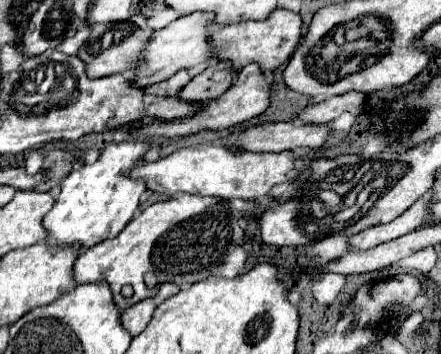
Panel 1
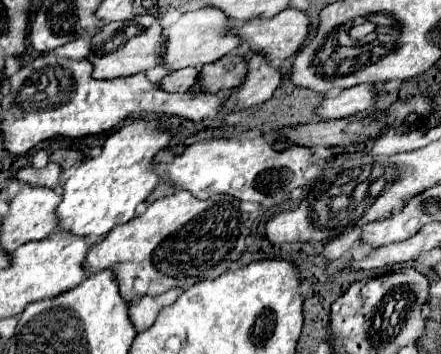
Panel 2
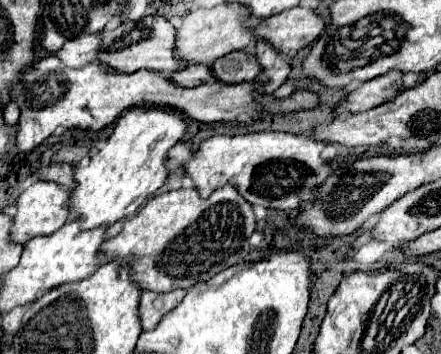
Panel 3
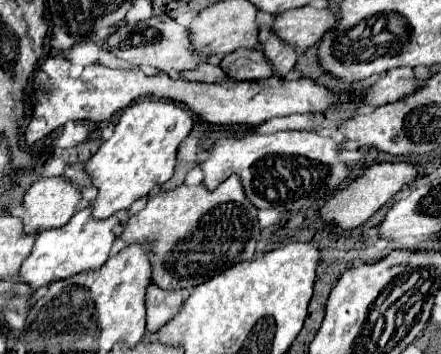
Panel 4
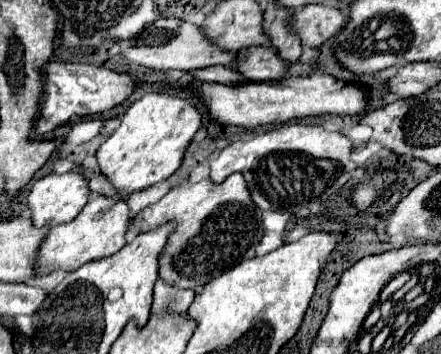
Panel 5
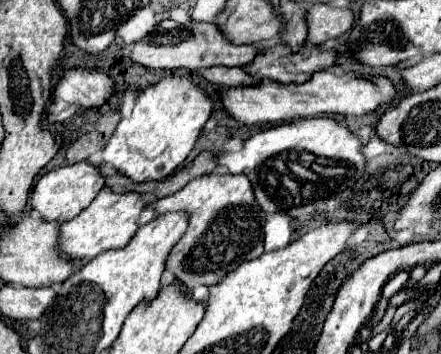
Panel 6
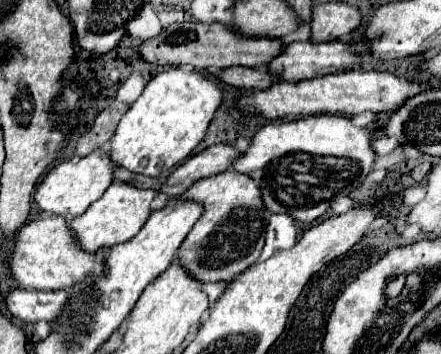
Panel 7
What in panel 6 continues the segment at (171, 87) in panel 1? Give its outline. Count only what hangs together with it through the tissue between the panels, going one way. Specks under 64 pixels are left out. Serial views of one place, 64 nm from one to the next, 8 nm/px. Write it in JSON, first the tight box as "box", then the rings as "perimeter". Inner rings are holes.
{"box":[202,66,256,88],"perimeter":[[[214,66],[202,72],[202,76],[218,86],[228,86],[228,88],[240,88],[240,86],[248,86],[248,84],[256,84],[256,80],[252,76],[248,76],[248,72],[244,72],[244,68],[240,66],[232,66],[232,68],[224,68],[224,66]]]}

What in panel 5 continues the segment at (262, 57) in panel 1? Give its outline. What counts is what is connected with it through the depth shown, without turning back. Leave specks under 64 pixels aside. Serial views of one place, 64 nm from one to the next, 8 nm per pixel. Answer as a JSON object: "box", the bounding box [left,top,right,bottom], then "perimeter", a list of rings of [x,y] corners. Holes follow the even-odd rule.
{"box":[292,4,348,46],"perimeter":[[[308,4],[300,12],[294,12],[292,26],[302,38],[302,46],[320,46],[336,36],[348,18],[338,8],[324,4]]]}

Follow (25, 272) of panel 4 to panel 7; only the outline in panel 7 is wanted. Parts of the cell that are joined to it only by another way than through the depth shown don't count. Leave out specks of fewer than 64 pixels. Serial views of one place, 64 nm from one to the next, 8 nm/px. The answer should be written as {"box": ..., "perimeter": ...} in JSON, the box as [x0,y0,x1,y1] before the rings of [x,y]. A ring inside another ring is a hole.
{"box":[70,182,160,252],"perimeter":[[[112,182],[112,186],[104,192],[102,198],[98,198],[92,206],[88,206],[88,210],[84,214],[70,220],[70,228],[74,230],[74,236],[80,242],[80,246],[88,252],[96,252],[102,246],[108,248],[114,244],[122,244],[140,232],[142,224],[152,214],[150,204],[158,194],[160,192],[156,192],[152,188],[146,190],[146,188],[128,184],[128,182]]]}

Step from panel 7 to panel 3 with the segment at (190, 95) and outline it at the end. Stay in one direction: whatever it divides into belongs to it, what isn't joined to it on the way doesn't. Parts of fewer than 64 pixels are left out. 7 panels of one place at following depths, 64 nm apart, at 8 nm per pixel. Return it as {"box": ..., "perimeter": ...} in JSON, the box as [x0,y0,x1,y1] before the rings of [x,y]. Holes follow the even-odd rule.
{"box":[70,106,186,228],"perimeter":[[[150,106],[150,108],[132,108],[128,110],[124,116],[118,118],[114,132],[110,134],[110,138],[106,140],[104,148],[98,150],[88,166],[78,166],[76,168],[76,182],[78,186],[72,190],[70,194],[70,212],[74,212],[74,216],[82,216],[84,224],[82,228],[96,228],[100,224],[108,224],[112,226],[116,220],[124,218],[124,216],[132,216],[136,214],[138,206],[152,196],[166,180],[168,180],[168,150],[182,140],[182,136],[186,134],[186,120],[184,116],[180,116],[178,110],[174,108],[162,108],[162,106]]]}

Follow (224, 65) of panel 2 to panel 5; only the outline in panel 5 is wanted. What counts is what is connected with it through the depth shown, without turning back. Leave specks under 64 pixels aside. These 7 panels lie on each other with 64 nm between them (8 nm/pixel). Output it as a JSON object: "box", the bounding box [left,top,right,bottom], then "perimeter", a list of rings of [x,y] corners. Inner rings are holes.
{"box":[232,46,290,82],"perimeter":[[[252,46],[238,52],[238,62],[232,64],[232,68],[250,82],[268,82],[284,78],[290,70],[290,64],[284,64],[274,48]]]}

